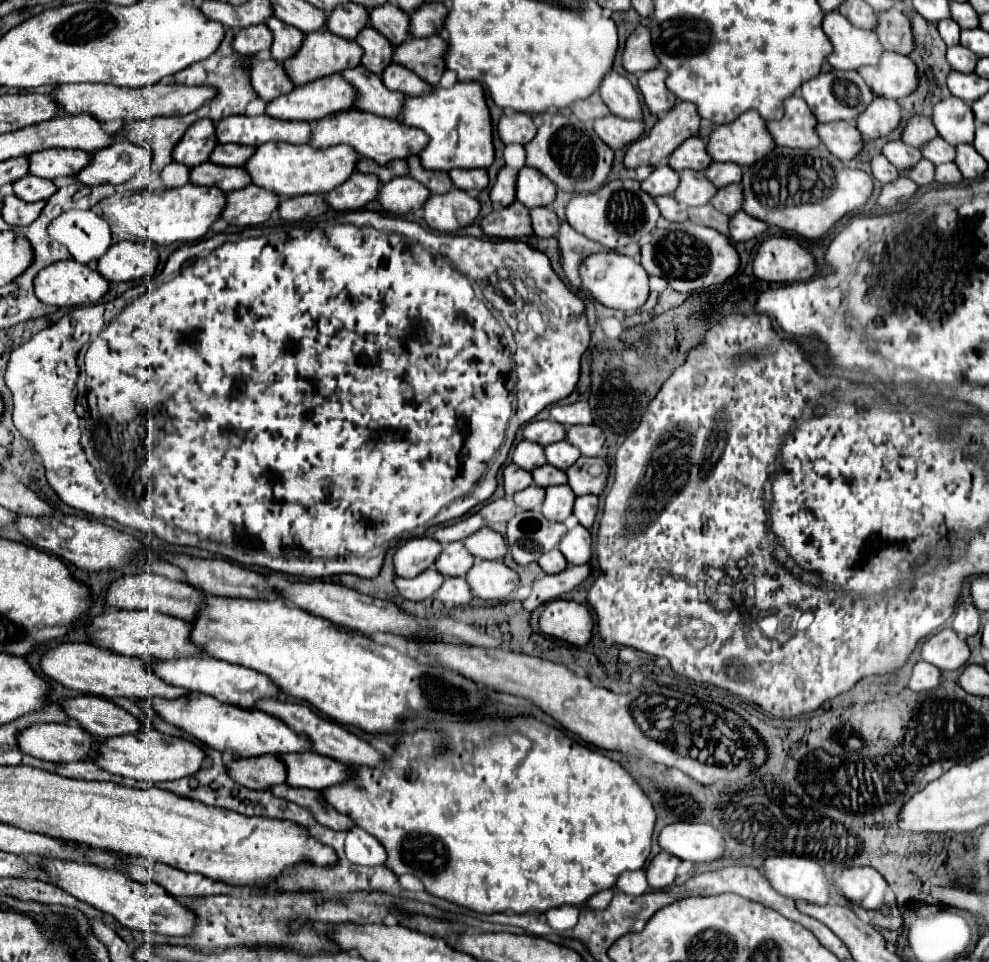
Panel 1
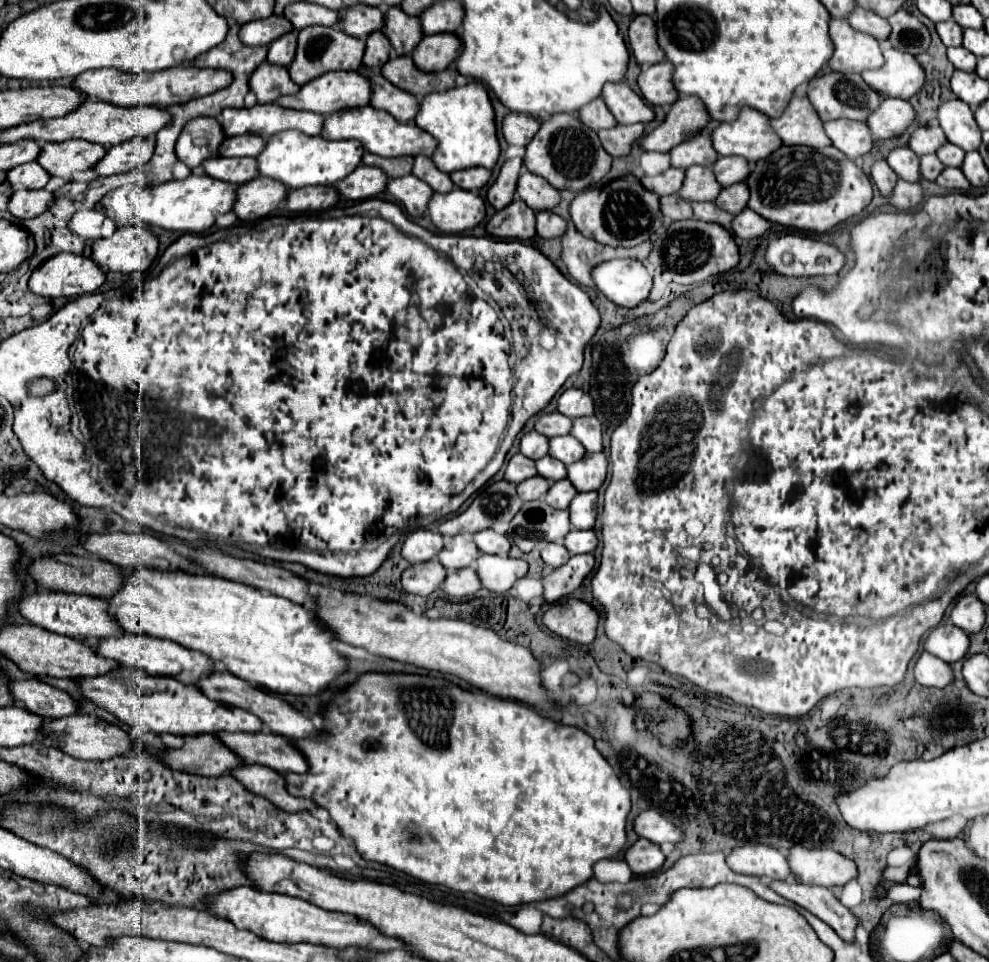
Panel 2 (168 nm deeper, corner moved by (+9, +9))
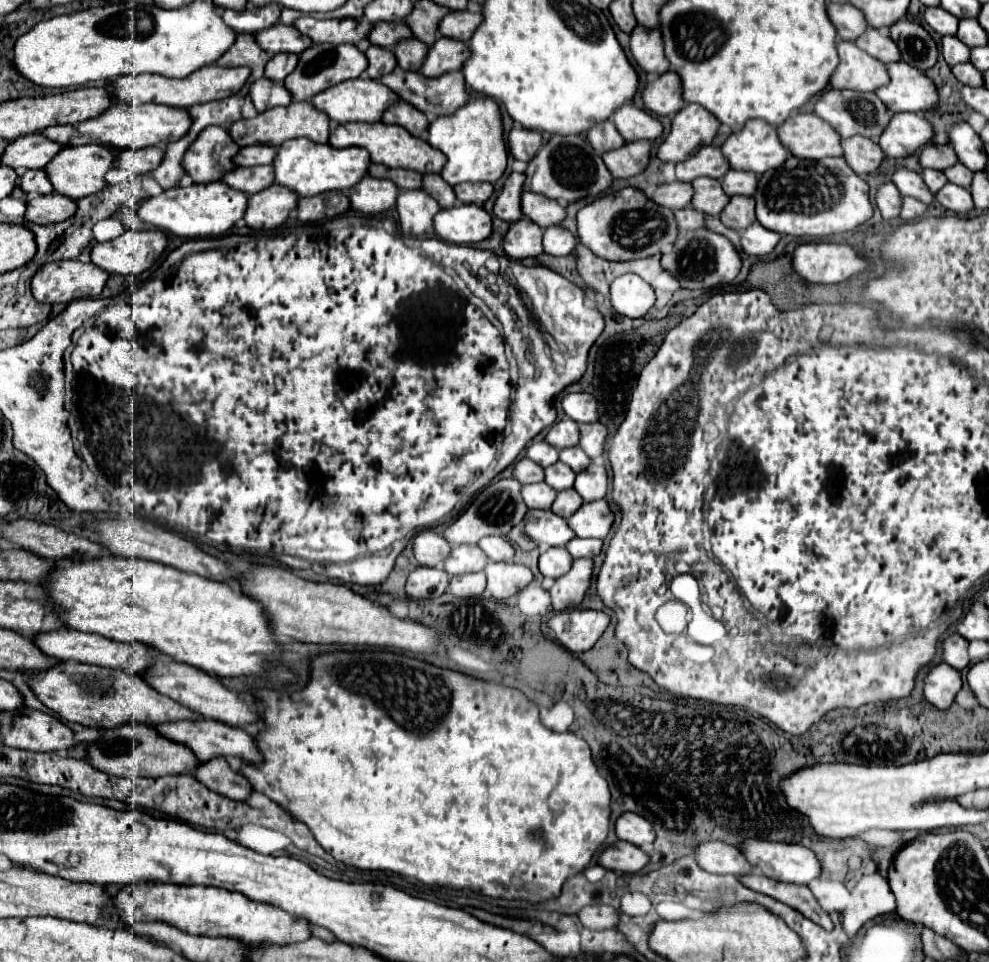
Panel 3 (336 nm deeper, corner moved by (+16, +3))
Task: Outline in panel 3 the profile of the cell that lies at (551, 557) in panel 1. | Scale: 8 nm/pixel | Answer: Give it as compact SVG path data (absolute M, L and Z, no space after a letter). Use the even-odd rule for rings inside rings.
M548 548L540 554L540 572L546 578L560 578L568 568L572 568L572 556L566 548Z

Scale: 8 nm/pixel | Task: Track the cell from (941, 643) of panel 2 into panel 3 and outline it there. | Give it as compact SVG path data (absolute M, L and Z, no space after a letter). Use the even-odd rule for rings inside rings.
M952 634L944 640L942 644L942 656L944 662L950 664L956 670L962 670L970 664L970 656L968 656L968 640L962 638L960 634Z

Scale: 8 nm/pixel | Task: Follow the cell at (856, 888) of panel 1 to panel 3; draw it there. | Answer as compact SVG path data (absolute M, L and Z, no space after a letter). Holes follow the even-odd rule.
M748 838L740 844L740 850L754 868L780 882L808 884L820 874L820 862L814 852L798 844Z

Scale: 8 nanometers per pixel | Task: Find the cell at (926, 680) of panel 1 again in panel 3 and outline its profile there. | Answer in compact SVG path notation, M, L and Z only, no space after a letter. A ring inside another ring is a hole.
M946 662L934 666L926 676L924 698L940 710L952 706L958 690L962 688L962 676L956 668L948 666Z

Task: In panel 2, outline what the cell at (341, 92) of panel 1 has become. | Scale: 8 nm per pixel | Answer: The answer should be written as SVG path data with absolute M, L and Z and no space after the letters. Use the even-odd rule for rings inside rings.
M333 70L333 72L321 74L321 76L313 78L311 82L303 84L299 88L299 92L295 92L291 96L281 96L277 100L277 104L281 104L283 108L293 108L293 110L311 110L317 114L331 114L331 112L345 110L345 108L367 106L369 98L371 98L371 84L365 76L361 76L359 72Z

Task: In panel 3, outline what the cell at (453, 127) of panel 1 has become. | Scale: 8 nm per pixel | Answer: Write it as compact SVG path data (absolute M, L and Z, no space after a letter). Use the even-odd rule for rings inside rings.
M478 96L472 98L466 106L456 110L452 116L440 116L436 122L428 128L428 142L438 148L442 154L446 154L448 162L442 170L442 178L450 182L450 186L462 184L462 182L496 182L508 162L506 142L504 142L504 126L502 126L502 114L498 104L492 98Z

